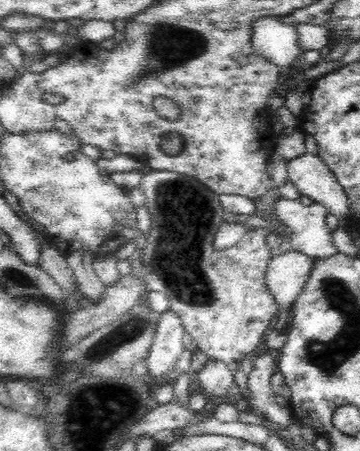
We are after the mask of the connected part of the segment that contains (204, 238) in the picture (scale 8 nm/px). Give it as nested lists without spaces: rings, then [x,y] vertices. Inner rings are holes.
[[[150,170],[140,181],[145,199],[145,207],[151,215],[151,226],[147,236],[138,245],[128,261],[138,259],[145,273],[148,291],[160,291],[169,299],[170,310],[176,312],[186,328],[209,359],[223,361],[234,374],[240,369],[240,359],[253,358],[264,343],[268,327],[275,325],[278,302],[266,286],[266,269],[275,252],[266,242],[266,235],[273,231],[264,227],[250,231],[228,250],[217,250],[213,239],[224,223],[224,207],[220,194],[213,193],[195,177],[175,171]]]

